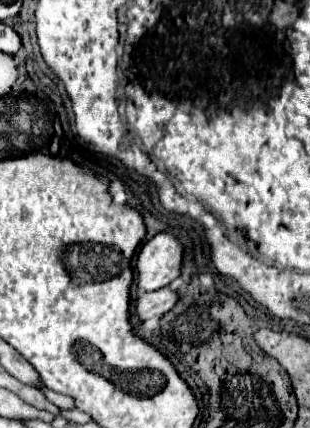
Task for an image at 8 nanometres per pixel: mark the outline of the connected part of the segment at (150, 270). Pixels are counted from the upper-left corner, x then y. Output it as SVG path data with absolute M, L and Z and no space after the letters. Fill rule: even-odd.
M159 233L147 243L143 243L135 263L137 289L157 291L161 287L167 287L171 281L179 277L181 259L183 247L169 233Z

